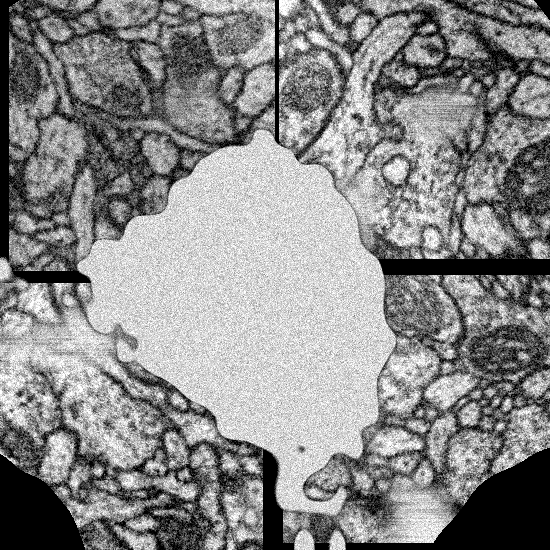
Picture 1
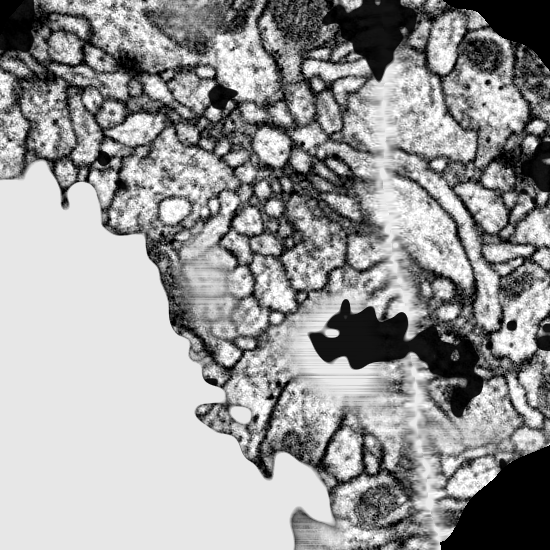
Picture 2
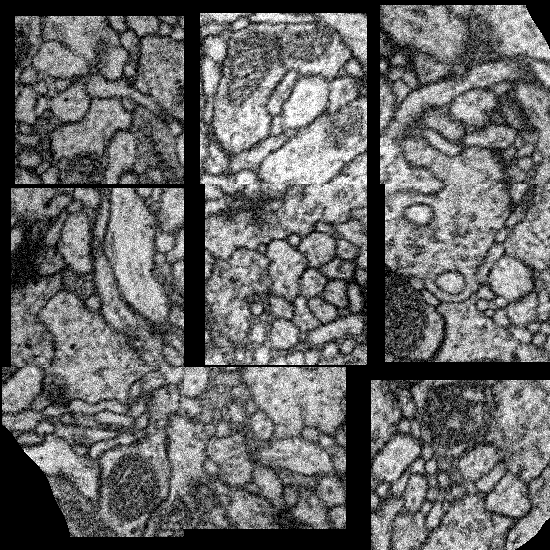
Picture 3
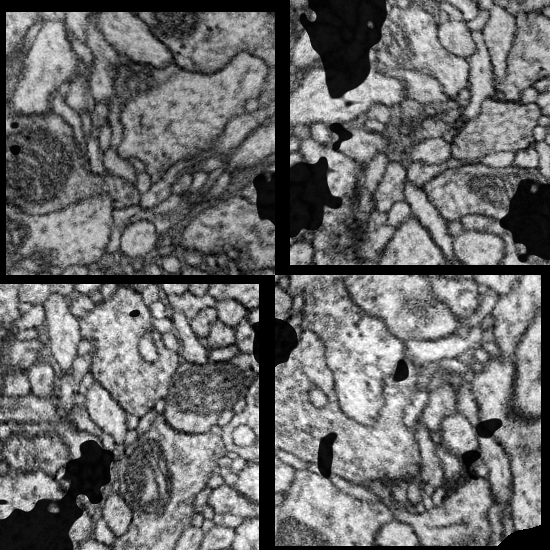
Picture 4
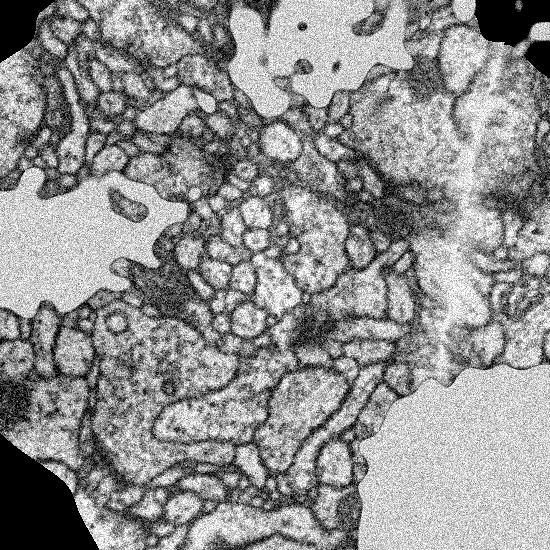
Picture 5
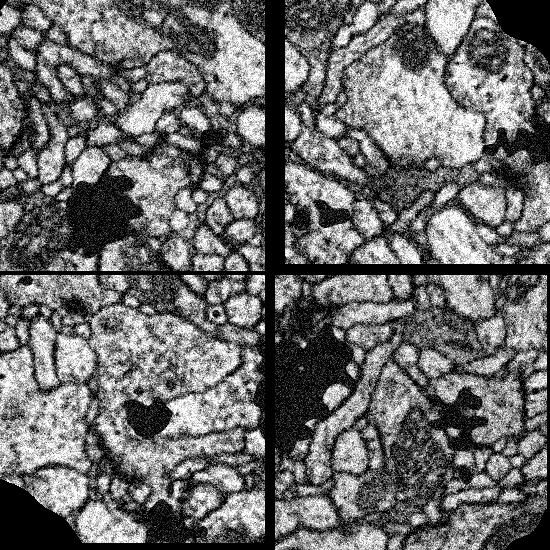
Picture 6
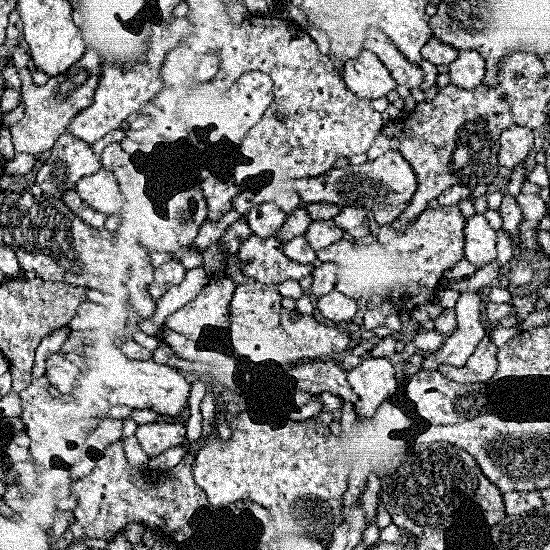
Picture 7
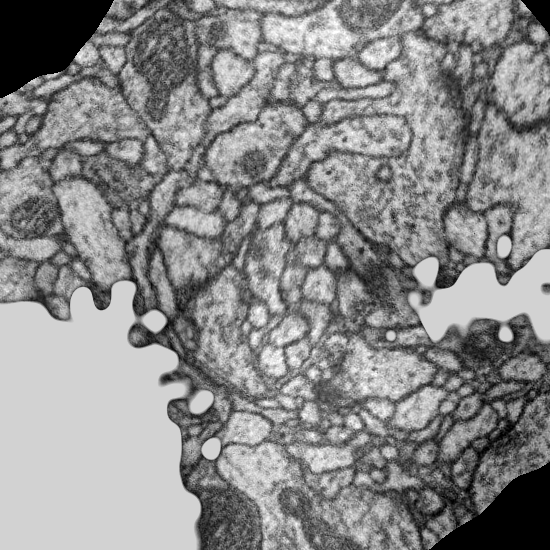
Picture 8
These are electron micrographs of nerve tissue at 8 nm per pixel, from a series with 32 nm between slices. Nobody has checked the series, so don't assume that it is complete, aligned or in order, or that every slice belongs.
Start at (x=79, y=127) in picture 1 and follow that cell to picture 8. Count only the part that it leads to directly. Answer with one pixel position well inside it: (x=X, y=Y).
(x=22, y=205)

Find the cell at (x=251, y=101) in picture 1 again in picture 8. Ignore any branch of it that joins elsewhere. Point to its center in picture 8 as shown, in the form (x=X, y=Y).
(x=231, y=72)

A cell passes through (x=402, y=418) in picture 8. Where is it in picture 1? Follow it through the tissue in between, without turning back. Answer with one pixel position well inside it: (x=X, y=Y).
(x=445, y=391)

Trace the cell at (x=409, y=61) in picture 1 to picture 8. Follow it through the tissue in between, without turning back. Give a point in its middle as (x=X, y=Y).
(x=378, y=55)

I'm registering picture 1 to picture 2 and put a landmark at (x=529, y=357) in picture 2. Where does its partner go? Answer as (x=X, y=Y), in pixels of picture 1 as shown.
(x=44, y=115)

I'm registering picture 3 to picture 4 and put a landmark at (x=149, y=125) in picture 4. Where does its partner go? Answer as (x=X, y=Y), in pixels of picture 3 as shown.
(x=99, y=378)

